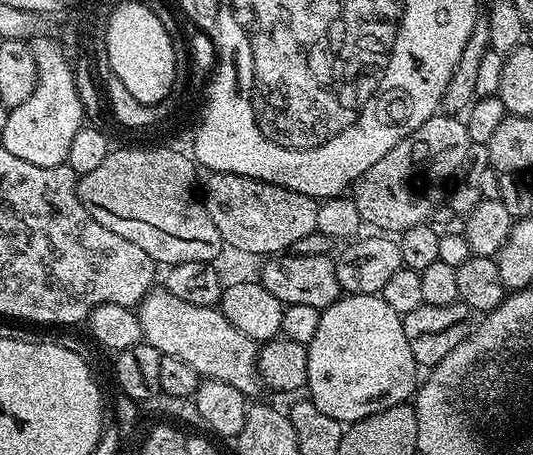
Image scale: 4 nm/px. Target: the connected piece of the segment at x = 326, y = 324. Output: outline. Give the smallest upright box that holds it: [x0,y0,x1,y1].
[305,294,420,425]

